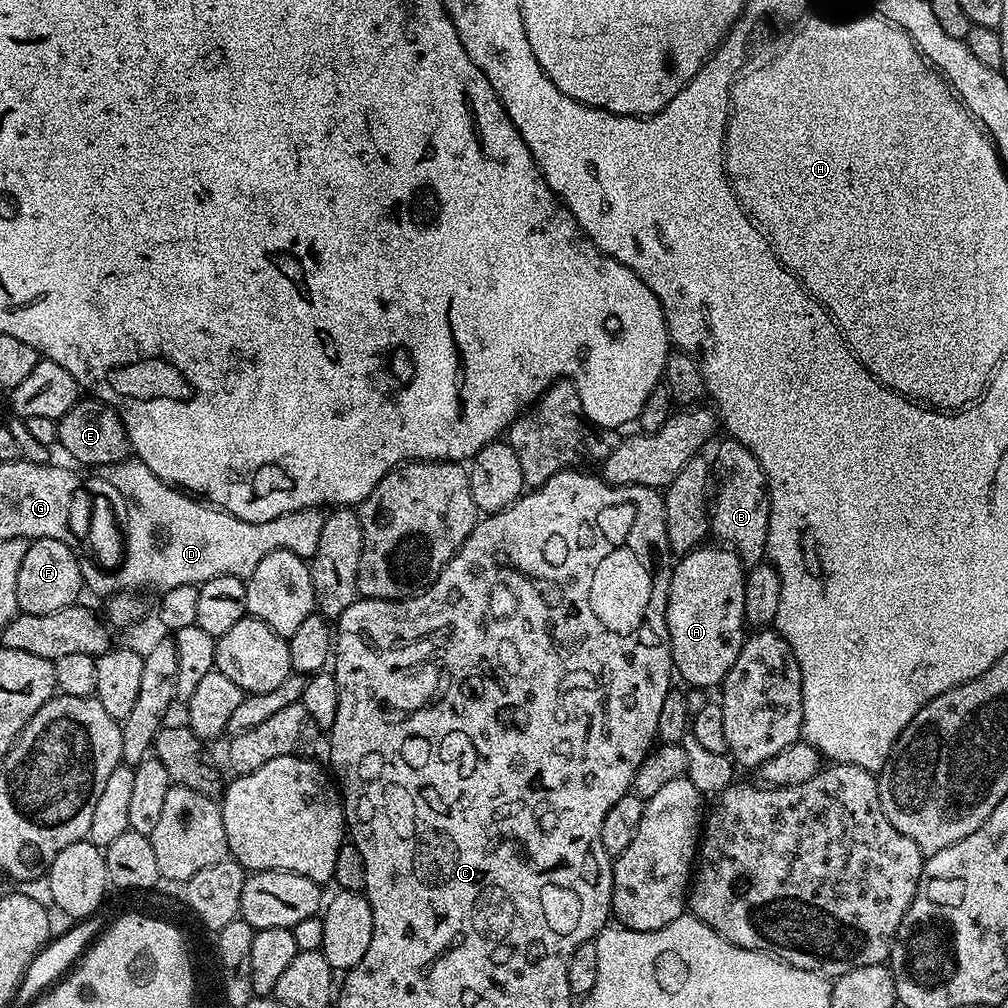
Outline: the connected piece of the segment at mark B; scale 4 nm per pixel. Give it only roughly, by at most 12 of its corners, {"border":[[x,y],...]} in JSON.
{"border":[[737,440],[710,508],[711,535],[741,561],[765,551],[768,479]]}

